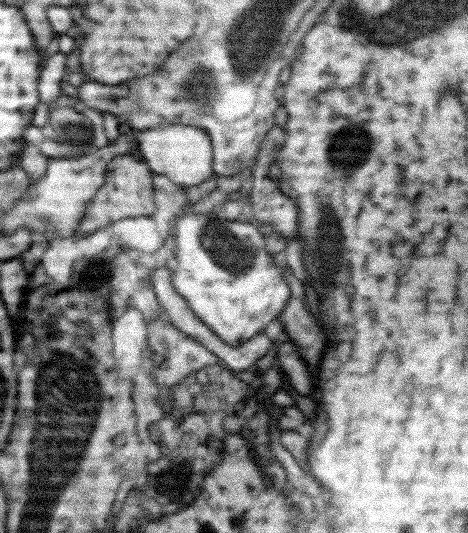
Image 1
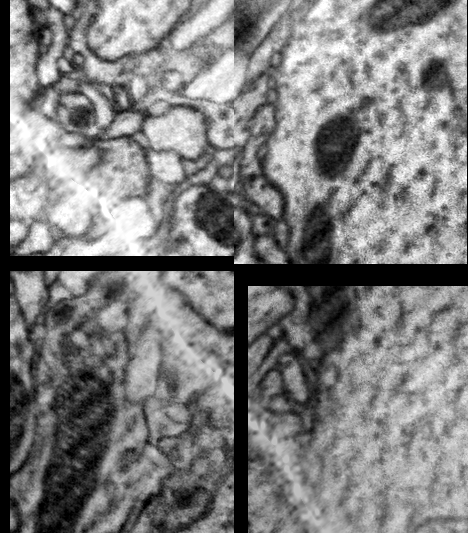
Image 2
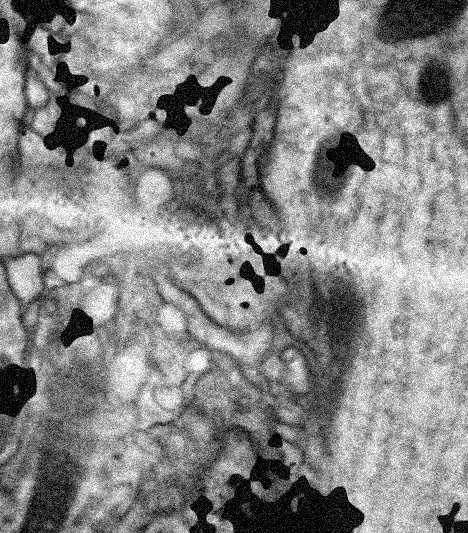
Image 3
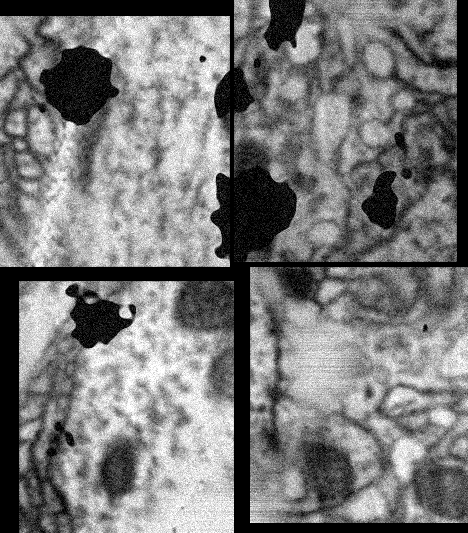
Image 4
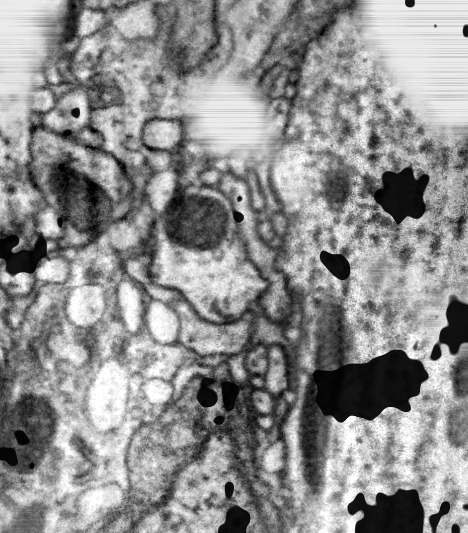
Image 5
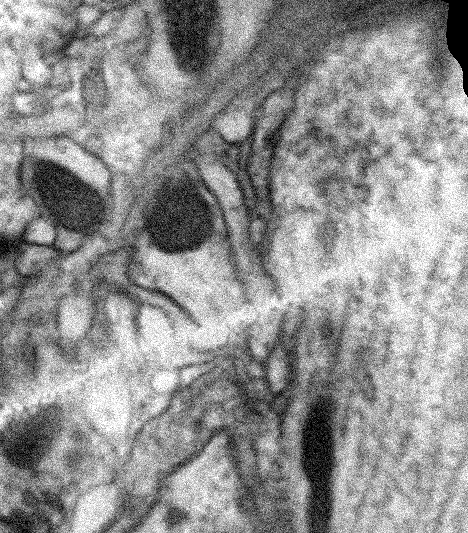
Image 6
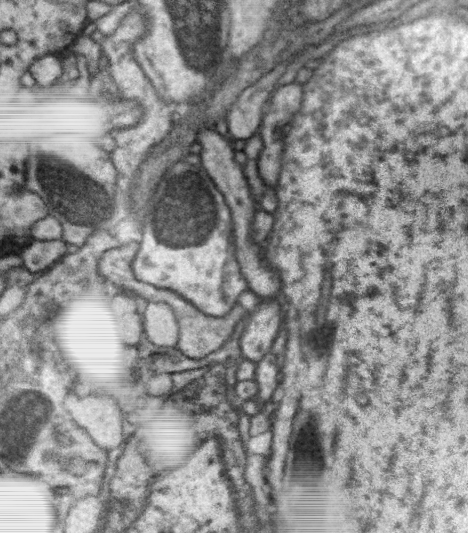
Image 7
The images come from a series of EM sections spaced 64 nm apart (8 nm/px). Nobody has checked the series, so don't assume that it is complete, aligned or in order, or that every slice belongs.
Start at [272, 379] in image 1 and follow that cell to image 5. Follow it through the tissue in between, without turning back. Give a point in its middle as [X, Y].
[257, 359]

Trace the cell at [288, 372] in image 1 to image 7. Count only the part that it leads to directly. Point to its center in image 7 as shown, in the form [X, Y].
[267, 376]

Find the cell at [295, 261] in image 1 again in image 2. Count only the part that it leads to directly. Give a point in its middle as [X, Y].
[281, 232]

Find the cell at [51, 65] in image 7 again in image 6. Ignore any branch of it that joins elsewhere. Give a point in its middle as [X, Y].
[35, 71]

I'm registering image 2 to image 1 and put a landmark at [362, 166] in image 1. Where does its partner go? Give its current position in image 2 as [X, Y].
[352, 153]

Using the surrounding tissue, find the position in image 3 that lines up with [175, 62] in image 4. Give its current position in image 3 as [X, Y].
[419, 324]

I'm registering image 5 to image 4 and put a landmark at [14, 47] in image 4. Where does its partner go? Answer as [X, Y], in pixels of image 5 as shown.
[258, 288]

